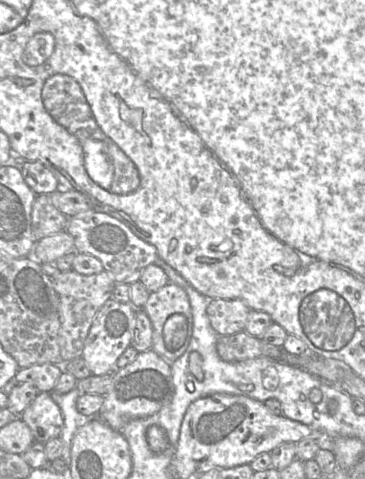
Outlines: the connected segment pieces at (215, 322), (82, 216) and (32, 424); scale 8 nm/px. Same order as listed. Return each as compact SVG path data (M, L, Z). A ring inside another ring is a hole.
M209 299L207 315L218 335L232 335L245 329L250 310L240 299Z
M87 210L68 218L66 230L74 239L74 249L78 253L87 253L99 259L104 270L113 274L116 283L132 284L140 280L142 271L158 257L157 248L135 235L123 222L101 212Z
M39 392L20 418L28 425L36 442L46 443L59 437L64 427L62 411L49 392Z

